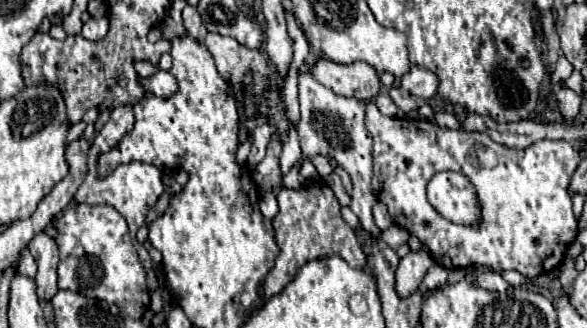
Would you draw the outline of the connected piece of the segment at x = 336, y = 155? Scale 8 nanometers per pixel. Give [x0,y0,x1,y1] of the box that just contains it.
[298,71,382,239]

